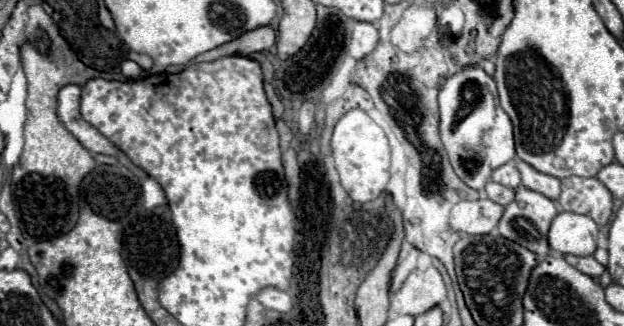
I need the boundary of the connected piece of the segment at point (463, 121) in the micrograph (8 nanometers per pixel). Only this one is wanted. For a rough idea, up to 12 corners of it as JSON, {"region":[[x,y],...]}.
{"region":[[483,67],[445,79],[439,137],[481,191],[515,157],[513,127]]}

